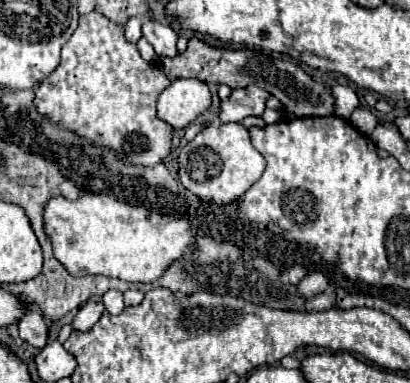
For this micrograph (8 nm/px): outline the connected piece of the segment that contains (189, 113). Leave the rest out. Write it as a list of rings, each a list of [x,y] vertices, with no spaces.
[[[174,79],[158,99],[158,117],[176,131],[194,123],[212,105],[212,91],[200,79]]]

